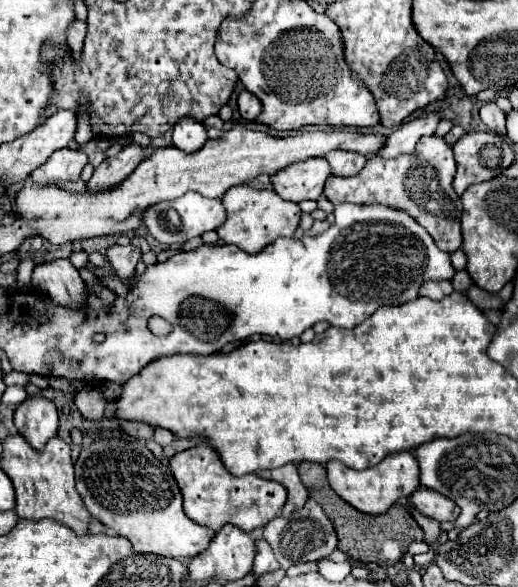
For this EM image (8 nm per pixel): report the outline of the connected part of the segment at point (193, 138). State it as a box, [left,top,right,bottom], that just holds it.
[173,119,207,153]

